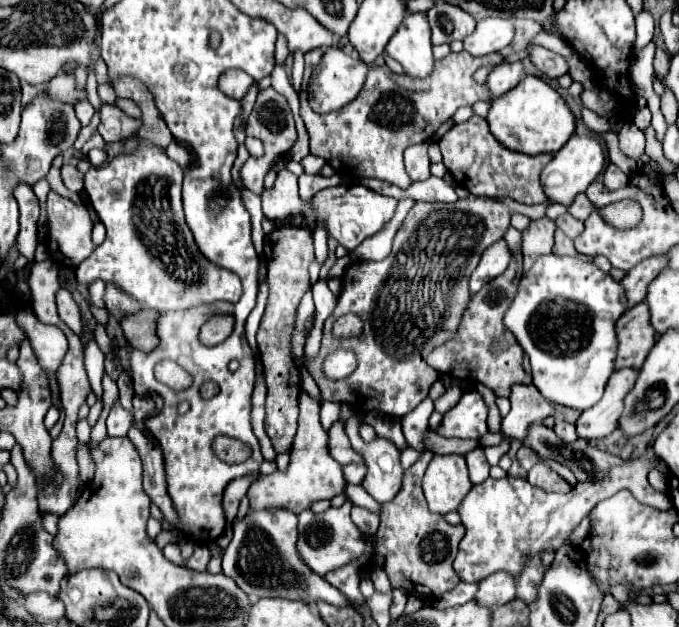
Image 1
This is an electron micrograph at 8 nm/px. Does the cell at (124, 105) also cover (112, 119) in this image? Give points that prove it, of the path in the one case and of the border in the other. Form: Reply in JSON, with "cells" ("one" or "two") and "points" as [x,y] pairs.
{"cells":"two","points":[[115,105],[119,108],[119,111],[124,112],[126,116],[129,116],[133,119],[140,119]]}

